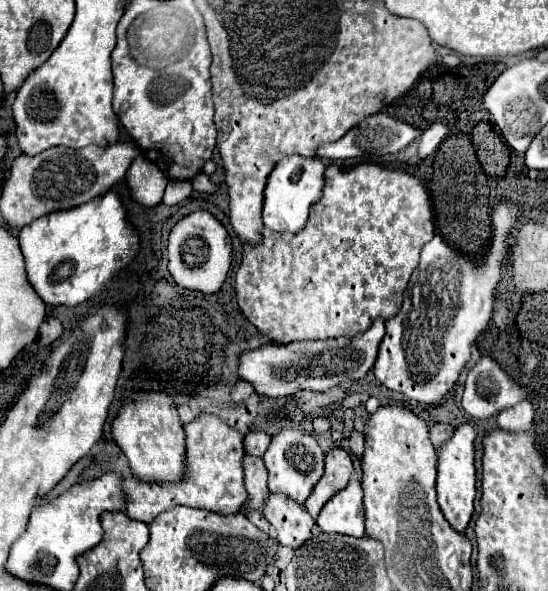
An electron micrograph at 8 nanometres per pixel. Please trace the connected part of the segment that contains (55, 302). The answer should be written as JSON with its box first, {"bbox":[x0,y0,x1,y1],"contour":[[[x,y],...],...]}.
{"bbox":[18,191,138,307],"contour":[[[112,191],[102,197],[96,197],[94,201],[88,201],[86,205],[66,211],[54,211],[36,219],[34,223],[28,223],[18,231],[18,239],[26,259],[28,279],[34,285],[40,299],[50,307],[76,307],[86,299],[98,295],[104,289],[104,285],[114,277],[114,273],[128,265],[138,251],[138,235],[126,219],[126,209],[122,207],[120,197]]]}

